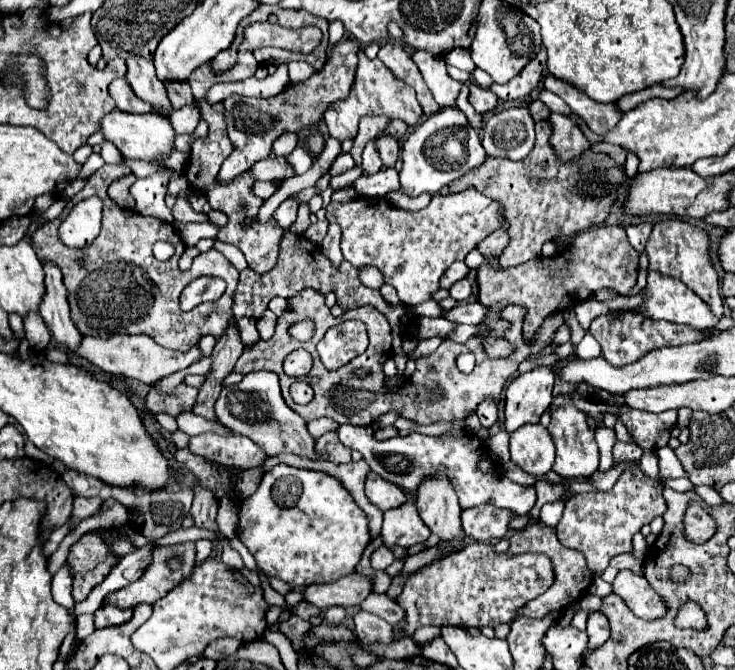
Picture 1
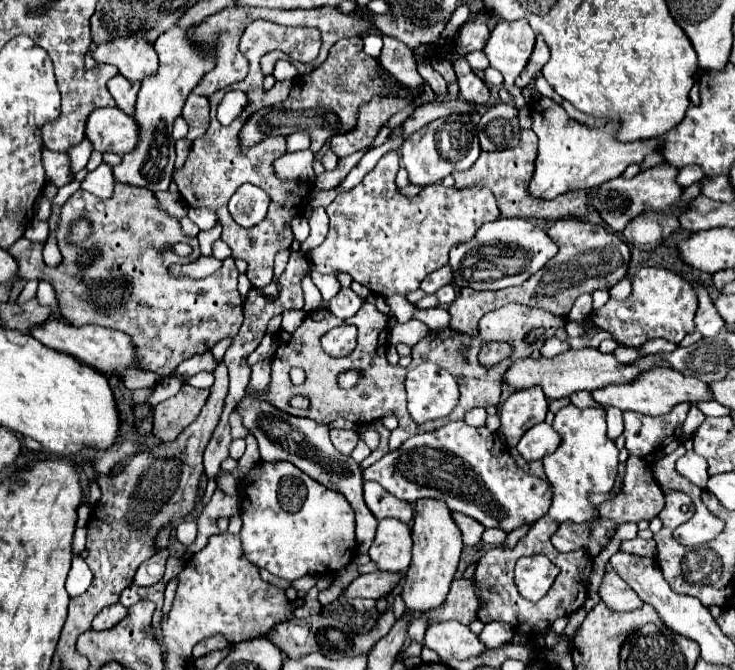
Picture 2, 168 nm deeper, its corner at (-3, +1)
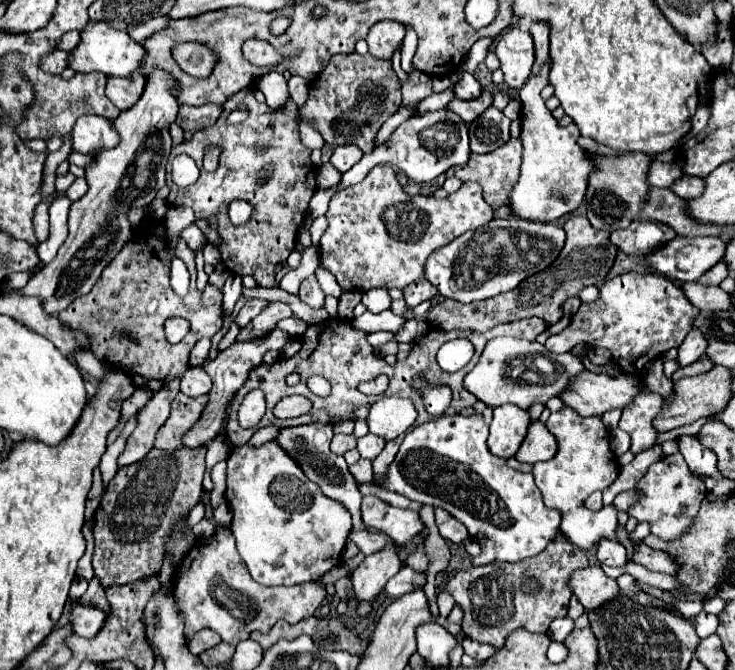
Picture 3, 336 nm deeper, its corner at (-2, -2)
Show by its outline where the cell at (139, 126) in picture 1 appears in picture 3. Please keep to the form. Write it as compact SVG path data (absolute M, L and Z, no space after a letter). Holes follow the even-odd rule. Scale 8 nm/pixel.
M80 116L72 130L72 148L80 154L96 154L118 144L112 120L104 116Z

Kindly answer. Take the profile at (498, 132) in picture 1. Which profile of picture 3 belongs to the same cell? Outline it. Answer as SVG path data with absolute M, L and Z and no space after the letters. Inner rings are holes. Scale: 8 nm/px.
M488 108L480 118L468 124L470 148L476 154L492 152L510 140L510 120L496 108Z

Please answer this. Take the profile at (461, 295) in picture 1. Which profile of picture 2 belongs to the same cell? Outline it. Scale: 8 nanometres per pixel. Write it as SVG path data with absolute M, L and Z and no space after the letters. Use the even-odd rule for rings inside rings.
M445 285L445 287L441 287L441 289L435 293L435 297L437 297L439 307L449 307L451 301L453 301L453 297L457 297L457 293L455 293L455 287L453 287L453 285Z

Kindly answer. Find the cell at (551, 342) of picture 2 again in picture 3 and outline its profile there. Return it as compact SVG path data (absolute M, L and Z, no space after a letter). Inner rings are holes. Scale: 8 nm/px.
M626 272L608 280L600 288L600 298L596 302L582 302L578 312L572 316L570 326L556 336L550 336L544 346L550 352L570 352L576 344L588 348L602 346L612 352L614 362L624 374L640 376L648 362L684 342L696 312L696 306L688 304L684 290L672 280L660 274ZM642 354L646 360L642 360Z

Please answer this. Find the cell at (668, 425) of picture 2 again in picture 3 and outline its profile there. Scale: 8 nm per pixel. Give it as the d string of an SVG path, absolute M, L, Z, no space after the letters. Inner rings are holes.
M642 392L630 406L622 410L620 428L630 434L632 454L640 454L642 450L648 450L658 444L660 432L656 432L656 426L652 420L660 414L660 408L664 408L666 398L656 392Z

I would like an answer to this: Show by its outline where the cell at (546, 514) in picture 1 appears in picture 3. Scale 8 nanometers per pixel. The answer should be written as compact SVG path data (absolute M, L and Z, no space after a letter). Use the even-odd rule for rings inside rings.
M564 406L562 410L550 414L546 428L558 440L558 452L548 462L534 464L534 478L538 488L542 490L544 504L562 514L560 530L568 536L572 544L580 550L592 550L600 540L618 540L616 528L616 512L612 508L602 508L592 512L584 506L584 500L596 492L608 488L618 476L618 462L610 450L610 434L604 428L600 416L580 416L576 410Z

